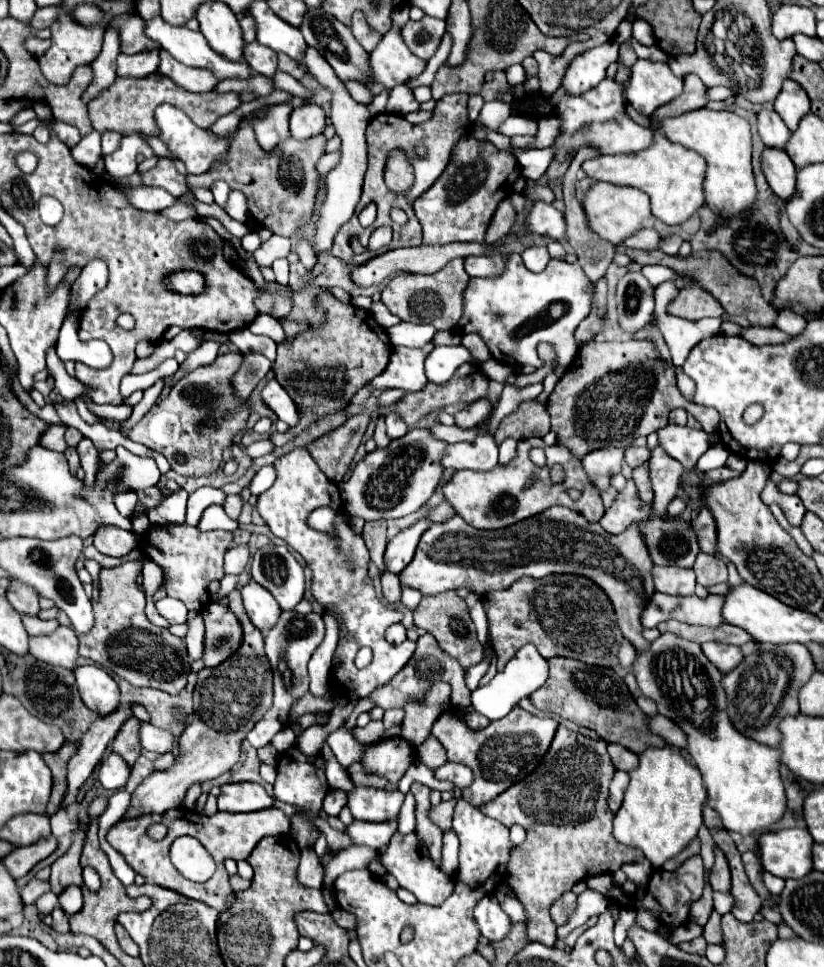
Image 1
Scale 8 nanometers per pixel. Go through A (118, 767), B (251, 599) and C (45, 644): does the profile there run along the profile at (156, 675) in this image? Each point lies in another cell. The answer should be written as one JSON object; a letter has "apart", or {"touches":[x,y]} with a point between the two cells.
{"A":"apart","B":"apart","C":{"touches":[78,645]}}

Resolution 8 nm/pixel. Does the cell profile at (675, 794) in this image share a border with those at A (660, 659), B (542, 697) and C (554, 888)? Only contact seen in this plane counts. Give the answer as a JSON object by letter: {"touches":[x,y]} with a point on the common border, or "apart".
{"A":{"touches":[702,780]},"B":{"touches":[650,747]},"C":{"touches":[621,842]}}

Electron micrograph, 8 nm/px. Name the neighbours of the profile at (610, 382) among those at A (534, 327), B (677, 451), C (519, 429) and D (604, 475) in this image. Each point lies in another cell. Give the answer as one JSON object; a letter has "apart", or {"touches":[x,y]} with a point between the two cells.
{"A":{"touches":[575,357]},"B":{"touches":[708,432]},"C":{"touches":[549,416]},"D":{"touches":[601,448]}}

